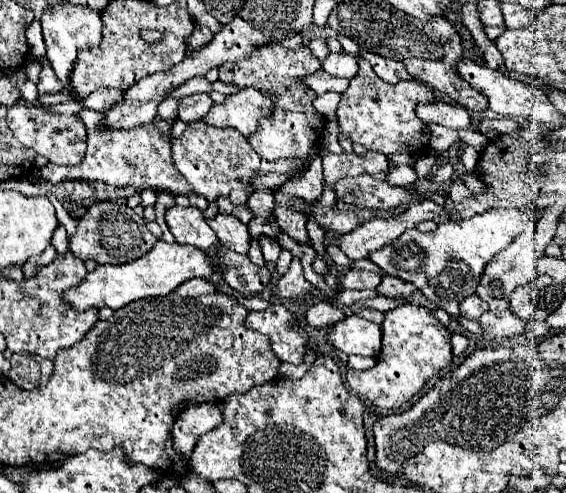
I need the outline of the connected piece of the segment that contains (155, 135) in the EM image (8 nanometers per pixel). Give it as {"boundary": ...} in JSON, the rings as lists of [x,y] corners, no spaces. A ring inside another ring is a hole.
{"boundary":[[[82,110],[80,116],[88,128],[88,148],[84,160],[76,166],[58,166],[48,162],[40,170],[44,180],[50,180],[54,184],[64,180],[100,180],[116,188],[134,186],[168,190],[174,196],[192,192],[192,186],[186,182],[186,178],[180,174],[180,170],[176,170],[172,162],[172,138],[164,136],[158,128],[154,128],[152,124],[144,124],[130,130],[108,130],[106,126],[102,126],[102,112]]]}

